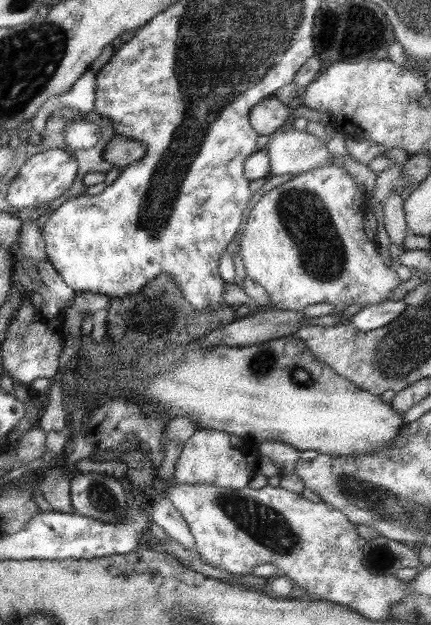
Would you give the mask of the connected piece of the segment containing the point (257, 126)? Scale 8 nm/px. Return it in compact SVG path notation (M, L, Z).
M275 96L262 99L256 103L248 112L249 125L259 135L272 135L283 124L296 114L290 114L290 107L287 104L278 101Z

